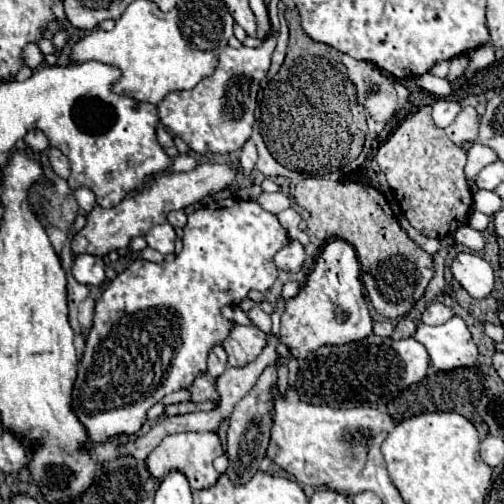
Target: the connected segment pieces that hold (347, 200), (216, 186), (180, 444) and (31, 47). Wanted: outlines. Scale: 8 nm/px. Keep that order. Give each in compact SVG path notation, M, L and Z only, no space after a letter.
M313 177L299 181L293 187L291 195L295 197L299 207L311 213L309 225L307 225L307 235L311 243L305 247L307 263L299 273L281 271L279 279L269 291L251 290L248 298L253 301L275 301L281 295L281 287L287 281L305 283L325 243L329 239L341 237L349 241L349 245L353 245L357 251L357 259L361 263L363 285L377 313L381 313L387 319L397 319L401 315L407 315L409 309L423 297L429 281L433 279L433 257L407 237L407 233L397 223L387 199L379 191L365 187L361 183L325 181L325 179L313 179Z
M199 163L189 173L157 175L145 189L131 193L119 205L115 205L111 209L103 209L103 207L97 205L87 215L87 225L83 227L83 231L75 233L73 243L71 243L71 251L73 251L75 257L77 255L89 255L89 253L97 255L97 257L103 257L103 255L107 255L115 249L129 247L129 241L133 237L145 235L153 225L167 223L167 213L169 211L185 209L185 207L193 205L195 201L229 187L233 183L237 171L239 171L237 163Z
M205 431L205 433L167 435L147 457L147 469L151 471L151 475L155 479L163 479L169 471L177 469L187 475L193 489L207 489L207 487L215 485L215 481L219 479L219 473L213 467L213 459L219 455L223 455L223 447L221 447L221 441L215 433Z
M29 43L23 51L23 57L25 57L25 65L31 67L31 69L37 69L41 63L43 63L43 53L39 51L39 47L35 43Z

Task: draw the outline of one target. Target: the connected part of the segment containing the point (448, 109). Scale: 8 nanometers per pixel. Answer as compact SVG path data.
M439 99L435 105L433 105L433 119L439 127L447 127L455 115L459 115L463 111L463 105L459 101L449 101L449 99Z

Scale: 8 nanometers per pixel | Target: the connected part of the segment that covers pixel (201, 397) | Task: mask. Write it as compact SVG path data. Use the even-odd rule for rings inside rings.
M207 373L201 375L201 377L197 377L197 379L193 381L193 385L189 387L189 391L191 391L191 401L209 401L209 399L219 401L219 395L217 395L217 389L215 389L215 387L217 387L217 385L215 385L215 379L209 377Z

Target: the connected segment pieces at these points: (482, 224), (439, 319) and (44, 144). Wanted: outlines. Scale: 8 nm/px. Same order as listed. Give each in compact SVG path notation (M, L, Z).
M473 211L469 216L468 225L477 231L487 231L491 225L491 217L479 211Z
M433 301L433 303L429 303L429 305L427 305L427 309L425 309L425 313L423 313L421 321L423 321L423 323L427 323L427 325L441 325L441 323L449 321L453 315L455 315L455 313L453 313L453 309L451 309L451 307L447 307L445 303Z
M37 129L29 131L29 133L25 135L23 141L25 141L25 145L27 145L33 153L37 153L37 155L49 147L49 139L47 139L47 135L45 135L43 131L37 131Z

